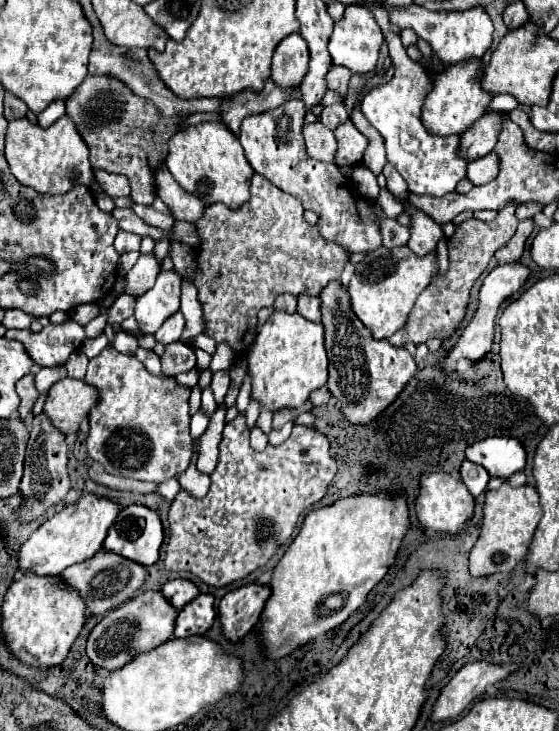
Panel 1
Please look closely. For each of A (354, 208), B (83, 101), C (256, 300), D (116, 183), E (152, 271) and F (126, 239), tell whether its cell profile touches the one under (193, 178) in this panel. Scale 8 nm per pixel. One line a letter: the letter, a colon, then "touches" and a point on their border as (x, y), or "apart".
A: touches (244, 155)
B: touches (168, 141)
C: touches (237, 208)
D: apart
E: apart
F: apart

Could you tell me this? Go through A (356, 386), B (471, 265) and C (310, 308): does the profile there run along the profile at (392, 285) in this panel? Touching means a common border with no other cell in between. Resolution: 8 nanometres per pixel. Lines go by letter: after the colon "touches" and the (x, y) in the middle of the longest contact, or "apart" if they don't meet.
A: touches (361, 320)
B: touches (416, 299)
C: apart

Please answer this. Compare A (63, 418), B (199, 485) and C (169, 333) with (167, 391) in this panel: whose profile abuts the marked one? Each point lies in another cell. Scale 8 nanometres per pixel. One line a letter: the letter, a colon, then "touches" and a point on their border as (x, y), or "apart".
A: touches (96, 399)
B: touches (190, 460)
C: apart

